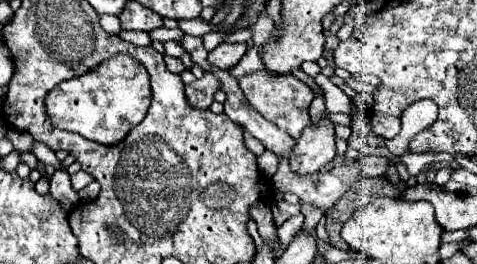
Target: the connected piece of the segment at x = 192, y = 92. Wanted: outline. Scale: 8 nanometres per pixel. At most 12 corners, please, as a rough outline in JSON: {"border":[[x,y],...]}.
{"border":[[214,71],[186,85],[196,109],[208,109],[220,83]]}

